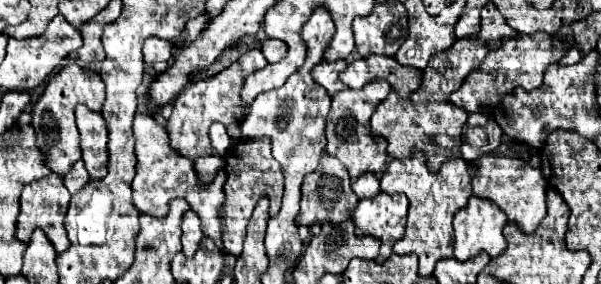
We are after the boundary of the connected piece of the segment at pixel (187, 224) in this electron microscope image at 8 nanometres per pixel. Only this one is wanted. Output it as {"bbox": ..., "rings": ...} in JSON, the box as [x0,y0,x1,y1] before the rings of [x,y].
{"bbox":[182,209,204,257],"rings":[[[190,209],[182,215],[182,255],[192,257],[198,251],[200,241],[204,239],[200,217]]]}

